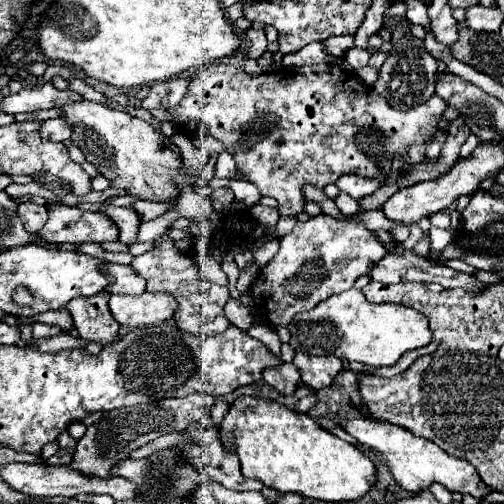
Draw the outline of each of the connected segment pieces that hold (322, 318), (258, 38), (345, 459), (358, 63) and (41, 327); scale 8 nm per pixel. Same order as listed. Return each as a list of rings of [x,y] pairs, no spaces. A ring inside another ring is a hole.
[[[357,288],[329,296],[313,310],[301,312],[289,324],[289,330],[289,344],[297,352],[307,352],[313,356],[335,356],[339,360],[361,362],[371,368],[395,366],[405,352],[423,348],[431,342],[429,322],[421,312],[399,304],[367,302],[363,292]]]
[[[253,28],[247,30],[245,40],[247,40],[247,54],[253,60],[257,60],[267,50],[267,38],[263,30],[253,30]]]
[[[239,396],[221,422],[225,446],[233,446],[247,478],[261,480],[279,492],[295,492],[323,502],[355,502],[377,482],[375,464],[353,444],[323,430],[307,414],[299,414],[273,400]]]
[[[351,48],[347,54],[345,54],[345,60],[351,68],[363,68],[367,66],[369,62],[369,50],[363,50],[363,48]]]
[[[41,322],[33,324],[33,338],[49,338],[49,336],[57,336],[57,334],[61,334],[59,326],[41,324]]]

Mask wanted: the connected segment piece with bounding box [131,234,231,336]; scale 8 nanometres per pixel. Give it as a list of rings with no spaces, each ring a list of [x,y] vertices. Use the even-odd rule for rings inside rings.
[[[165,234],[157,238],[157,244],[159,246],[155,250],[137,256],[131,264],[133,270],[147,280],[147,292],[167,292],[177,300],[179,308],[175,312],[175,324],[185,332],[195,336],[211,336],[229,328],[231,322],[223,314],[223,306],[230,296],[228,288],[203,280],[193,256],[177,252],[175,242],[171,242]]]

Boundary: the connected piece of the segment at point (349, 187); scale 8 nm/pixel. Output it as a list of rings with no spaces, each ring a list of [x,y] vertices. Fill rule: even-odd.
[[[341,176],[341,178],[337,180],[337,186],[339,186],[339,190],[351,194],[351,196],[357,198],[357,200],[363,198],[365,192],[367,192],[367,180],[363,180],[363,178],[359,178],[359,176]]]

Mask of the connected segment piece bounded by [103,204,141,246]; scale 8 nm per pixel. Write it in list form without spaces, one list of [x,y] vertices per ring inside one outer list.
[[[107,204],[103,210],[107,216],[111,216],[111,220],[115,220],[117,228],[119,228],[119,240],[127,246],[137,242],[137,230],[139,230],[139,218],[135,214],[133,208],[119,208],[119,206],[111,206]]]

